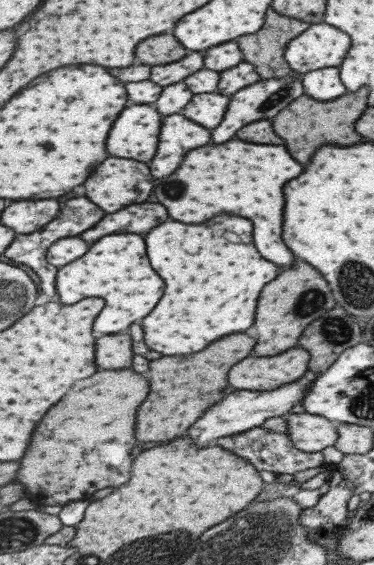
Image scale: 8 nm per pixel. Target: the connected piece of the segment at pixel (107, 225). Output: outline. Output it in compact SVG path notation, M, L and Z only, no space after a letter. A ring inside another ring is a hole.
M148 202L132 204L114 214L106 214L100 222L96 222L96 226L80 234L80 238L92 244L100 236L106 236L106 234L116 234L116 232L142 234L142 232L148 232L152 226L158 226L160 222L166 222L166 220L168 220L168 214L164 206L160 204L148 204Z

